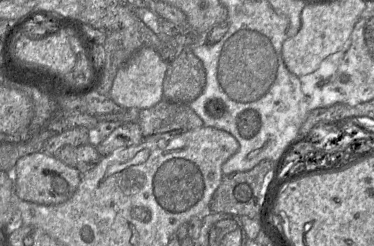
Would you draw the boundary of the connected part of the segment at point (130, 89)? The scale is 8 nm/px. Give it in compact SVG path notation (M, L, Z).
M141 48L118 70L110 98L128 111L158 104L163 100L167 67L154 48Z

